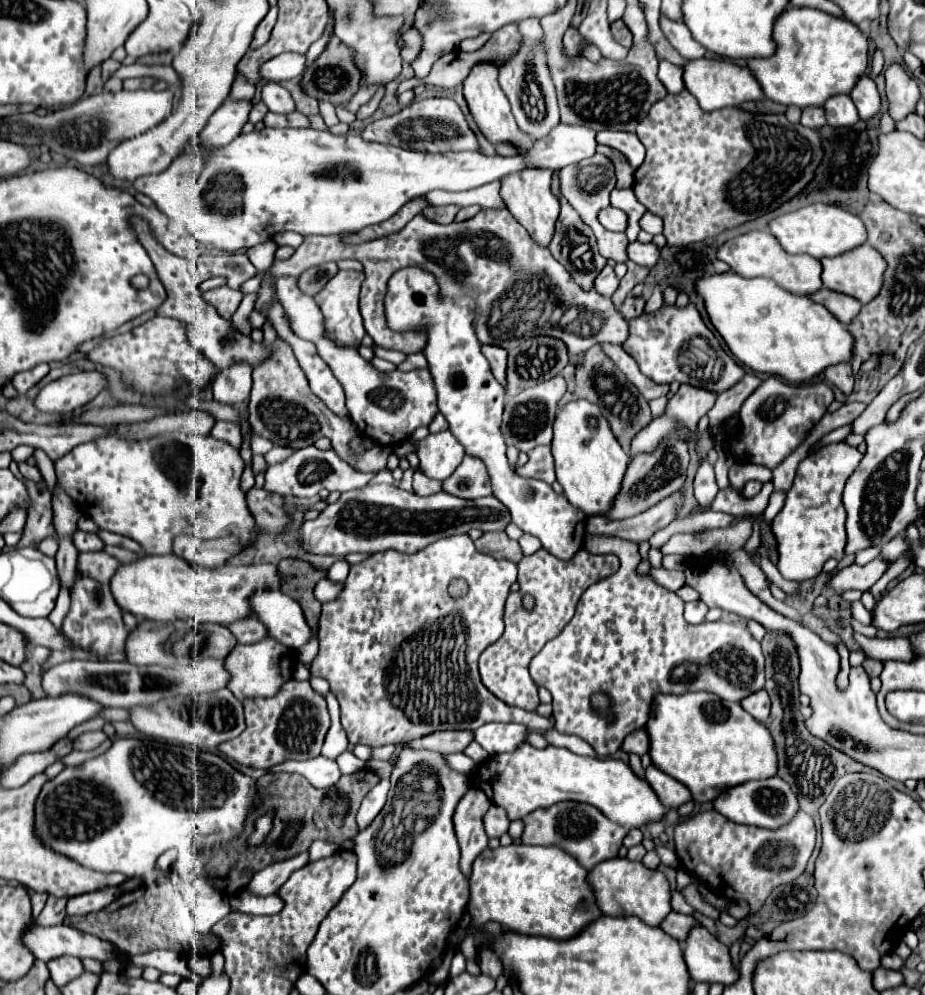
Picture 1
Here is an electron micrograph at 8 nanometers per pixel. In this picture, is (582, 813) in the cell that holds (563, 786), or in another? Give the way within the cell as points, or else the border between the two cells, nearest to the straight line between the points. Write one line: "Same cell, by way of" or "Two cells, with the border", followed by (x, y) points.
Two cells, with the border (520, 843), (524, 830), (522, 819), (533, 810), (548, 808), (562, 801), (591, 804), (591, 806), (601, 810), (615, 824), (620, 824), (630, 829)

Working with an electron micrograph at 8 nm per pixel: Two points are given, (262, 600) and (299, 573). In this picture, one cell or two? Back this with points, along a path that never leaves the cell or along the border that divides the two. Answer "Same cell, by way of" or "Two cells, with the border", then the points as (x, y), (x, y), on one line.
Two cells, with the border (280, 591), (290, 596), (299, 604), (307, 619), (307, 624), (310, 624), (311, 628), (315, 630)

